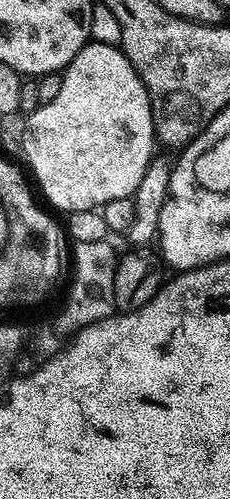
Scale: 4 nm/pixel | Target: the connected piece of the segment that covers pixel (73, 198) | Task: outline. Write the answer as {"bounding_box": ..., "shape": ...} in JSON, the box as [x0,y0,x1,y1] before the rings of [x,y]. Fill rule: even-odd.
{"bounding_box":[23,41,157,213],"shape":[[[88,41],[83,48],[77,53],[77,57],[73,57],[73,61],[69,61],[69,65],[67,67],[64,67],[62,72],[63,80],[61,81],[61,90],[58,91],[58,96],[54,98],[53,101],[49,102],[49,104],[39,104],[39,108],[36,109],[36,111],[30,112],[26,116],[27,119],[27,128],[23,131],[23,155],[25,158],[27,158],[27,163],[29,166],[31,166],[30,174],[33,176],[35,174],[34,182],[37,184],[39,182],[39,187],[41,190],[43,190],[42,198],[46,200],[48,199],[49,202],[52,203],[53,206],[56,207],[57,210],[63,211],[62,213],[70,213],[72,211],[80,211],[81,209],[101,209],[105,206],[105,204],[109,201],[113,201],[117,198],[127,198],[130,199],[132,196],[134,196],[135,190],[137,189],[137,185],[141,185],[141,177],[145,177],[145,169],[149,165],[149,161],[153,158],[153,156],[156,154],[157,148],[155,148],[155,143],[157,144],[157,136],[155,133],[155,118],[153,117],[153,109],[151,108],[151,98],[149,97],[149,93],[145,89],[145,85],[141,81],[141,77],[137,73],[137,69],[133,69],[133,65],[130,63],[130,61],[127,60],[125,57],[125,53],[118,47],[116,44],[113,43],[97,43],[94,41]]]}

